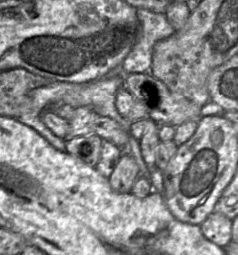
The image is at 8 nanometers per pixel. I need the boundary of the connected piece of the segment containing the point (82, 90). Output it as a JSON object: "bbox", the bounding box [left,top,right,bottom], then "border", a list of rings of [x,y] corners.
{"bbox":[17,76,132,152],"border":[[[117,76],[108,79],[96,79],[91,82],[76,84],[70,82],[55,81],[51,84],[36,88],[29,92],[31,99],[31,109],[27,113],[17,118],[21,123],[29,126],[41,135],[52,147],[60,152],[65,152],[65,140],[55,136],[42,122],[41,114],[49,109],[51,105],[69,105],[74,109],[79,107],[89,106],[99,116],[108,117],[118,123],[125,129],[129,129],[132,122],[128,119],[123,118],[115,106],[116,92],[120,87],[124,86],[124,76]]]}

